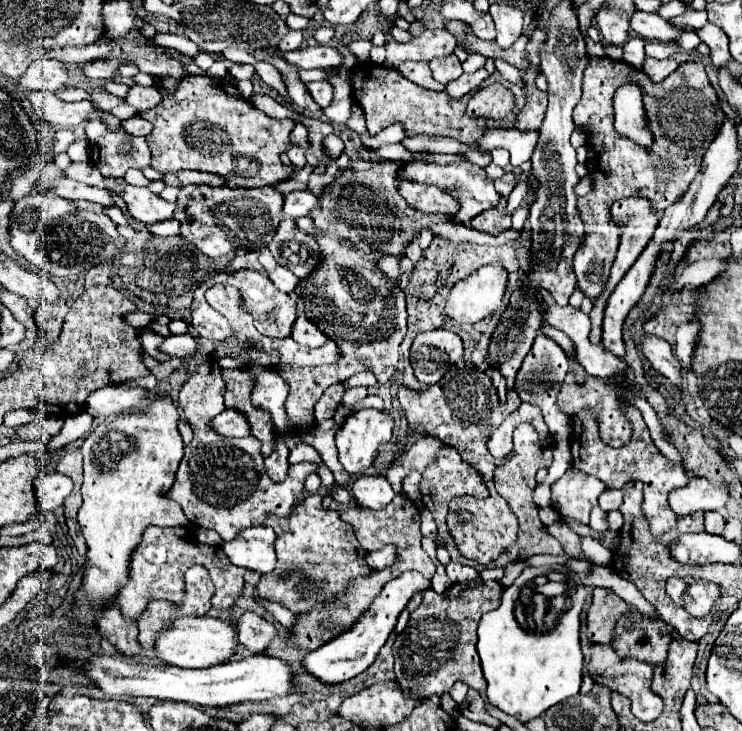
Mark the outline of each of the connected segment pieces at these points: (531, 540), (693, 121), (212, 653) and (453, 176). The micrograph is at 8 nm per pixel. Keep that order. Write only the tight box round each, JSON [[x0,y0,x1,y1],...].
[[494,423,562,561],[574,57,726,299],[154,617,236,669],[396,161,500,225]]

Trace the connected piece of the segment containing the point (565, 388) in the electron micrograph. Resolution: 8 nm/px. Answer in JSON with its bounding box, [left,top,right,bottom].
[558,373,630,447]

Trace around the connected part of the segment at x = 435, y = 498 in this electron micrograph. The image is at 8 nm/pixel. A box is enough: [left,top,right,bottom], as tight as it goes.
[420,445,488,567]

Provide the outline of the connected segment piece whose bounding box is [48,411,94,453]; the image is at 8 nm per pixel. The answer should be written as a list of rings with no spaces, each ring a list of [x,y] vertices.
[[[80,411],[80,413],[74,413],[74,415],[68,415],[66,421],[64,421],[64,427],[62,431],[50,439],[50,445],[48,445],[48,453],[54,453],[58,449],[62,449],[64,445],[68,443],[74,443],[76,439],[84,439],[90,431],[92,431],[92,415],[88,415],[86,411]]]

